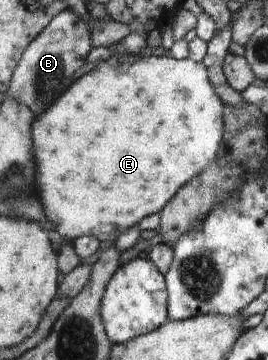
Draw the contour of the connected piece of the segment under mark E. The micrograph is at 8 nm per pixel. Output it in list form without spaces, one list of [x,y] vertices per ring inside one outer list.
[[[115,55],[111,56],[108,60],[98,61],[95,69],[85,73],[81,77],[77,79],[75,83],[72,83],[71,86],[68,87],[69,91],[64,91],[61,97],[57,98],[56,101],[53,101],[53,105],[49,106],[47,110],[44,111],[43,114],[37,114],[33,121],[33,130],[32,130],[32,139],[33,139],[33,153],[35,153],[35,163],[37,163],[37,175],[36,175],[36,183],[41,183],[41,191],[40,191],[40,201],[45,203],[45,211],[49,211],[49,219],[53,219],[53,223],[51,223],[52,227],[55,227],[55,231],[64,237],[65,241],[73,242],[74,239],[80,238],[81,235],[91,235],[96,237],[100,242],[101,241],[116,241],[116,238],[119,237],[121,233],[127,229],[127,227],[131,227],[131,225],[135,225],[135,223],[141,222],[143,217],[147,217],[147,215],[151,215],[151,213],[155,213],[155,211],[161,211],[164,209],[165,203],[177,193],[177,190],[193,177],[193,175],[197,175],[197,173],[201,173],[213,159],[215,159],[215,153],[217,153],[217,149],[219,149],[219,143],[221,143],[221,137],[223,137],[224,132],[224,123],[223,123],[223,106],[225,105],[221,98],[215,93],[214,87],[211,85],[207,68],[203,65],[203,62],[196,61],[195,59],[191,59],[191,57],[184,58],[182,60],[178,60],[171,57],[158,57],[149,55],[149,57],[137,57],[133,56],[123,56],[122,58]]]

